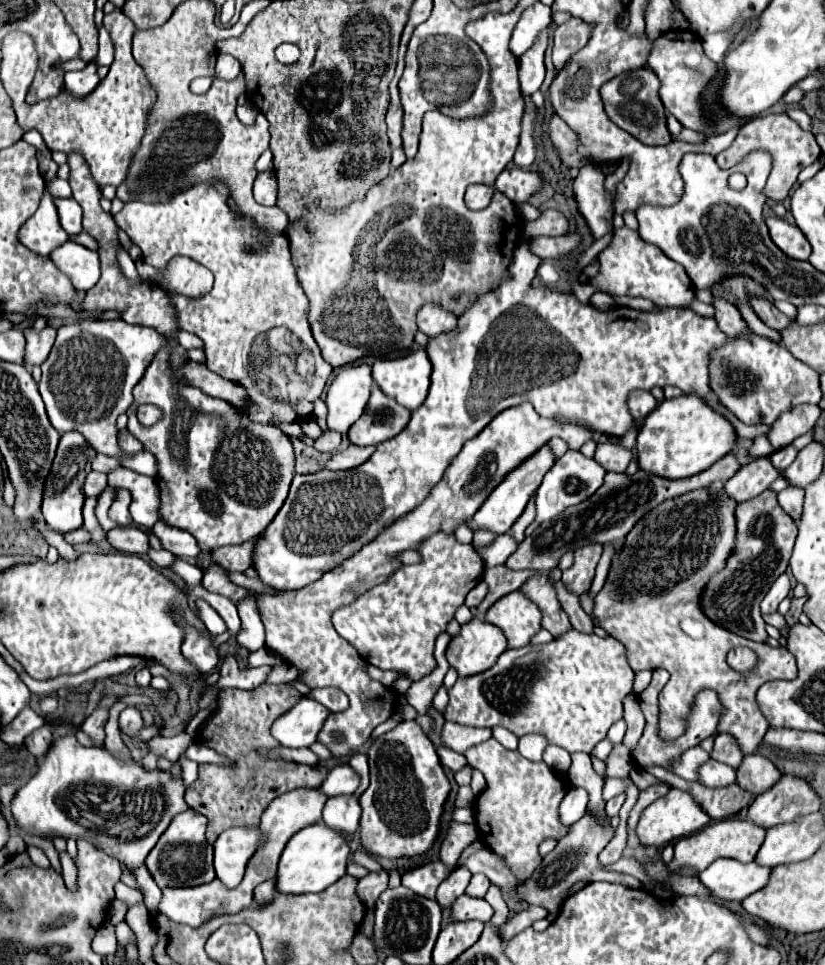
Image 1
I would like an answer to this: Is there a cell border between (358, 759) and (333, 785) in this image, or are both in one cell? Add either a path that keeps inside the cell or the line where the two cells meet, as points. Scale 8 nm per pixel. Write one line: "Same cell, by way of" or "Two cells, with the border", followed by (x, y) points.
Two cells, with the border (348, 761), (350, 767), (360, 776), (360, 786), (354, 794)

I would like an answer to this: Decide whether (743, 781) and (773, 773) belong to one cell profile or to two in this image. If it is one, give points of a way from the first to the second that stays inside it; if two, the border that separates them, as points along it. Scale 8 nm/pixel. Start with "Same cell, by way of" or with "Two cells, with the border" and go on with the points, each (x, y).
Same cell, by way of (758, 787)

